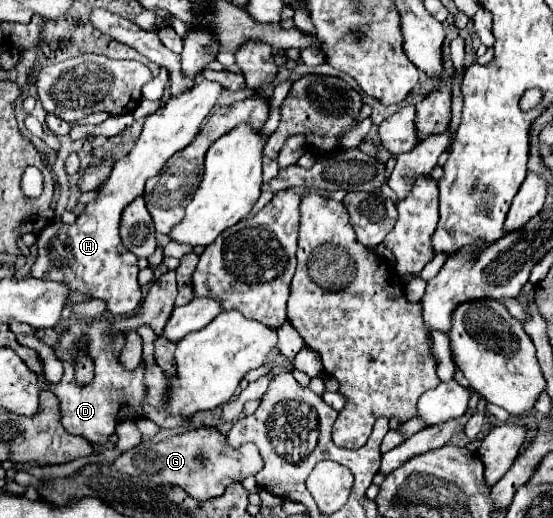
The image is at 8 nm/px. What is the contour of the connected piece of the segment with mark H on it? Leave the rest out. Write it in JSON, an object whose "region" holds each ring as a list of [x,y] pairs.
{"region":[[[200,80],[190,92],[170,98],[164,110],[150,114],[144,122],[142,134],[130,154],[118,160],[112,174],[102,186],[98,198],[86,204],[86,212],[74,224],[52,224],[46,232],[38,234],[38,260],[32,266],[32,276],[42,280],[56,280],[70,284],[70,292],[88,292],[102,298],[114,314],[128,314],[136,310],[142,300],[138,284],[138,258],[130,254],[120,240],[120,218],[128,204],[144,194],[146,182],[158,176],[168,158],[186,148],[194,140],[198,128],[214,108],[224,86],[212,80]]]}

